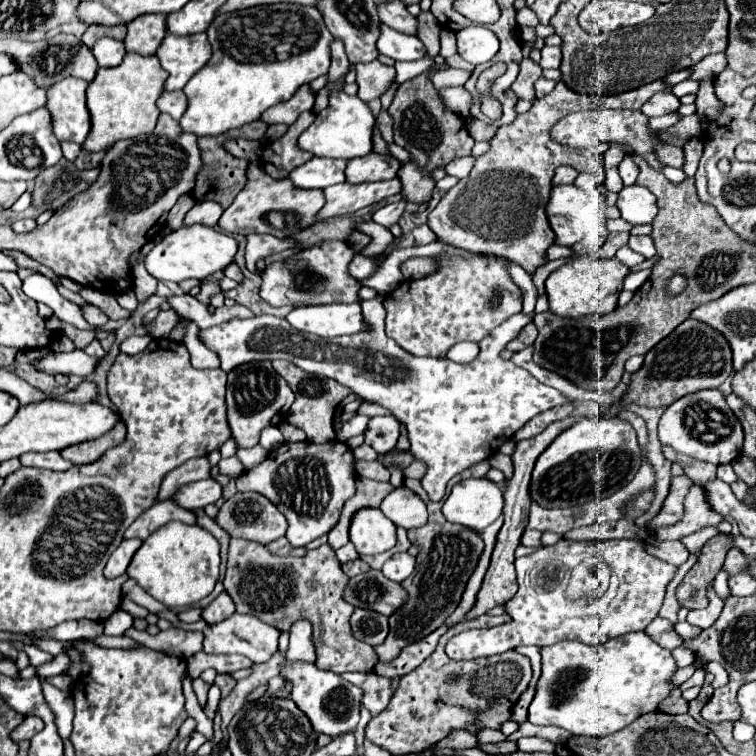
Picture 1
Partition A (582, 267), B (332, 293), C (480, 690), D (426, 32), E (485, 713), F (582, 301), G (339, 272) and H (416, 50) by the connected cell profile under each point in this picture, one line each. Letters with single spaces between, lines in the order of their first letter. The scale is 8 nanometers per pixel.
A F
B G
C E
D
H

